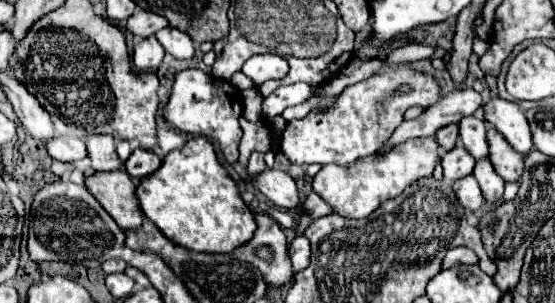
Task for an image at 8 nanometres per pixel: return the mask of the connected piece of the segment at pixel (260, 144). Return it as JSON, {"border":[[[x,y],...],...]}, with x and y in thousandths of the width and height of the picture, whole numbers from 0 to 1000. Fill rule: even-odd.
{"border":[[[438,383],[432,386],[431,406],[438,429],[438,459],[431,472],[431,538],[445,545],[445,518],[452,498],[470,498],[481,505],[488,492],[488,459],[485,459],[485,413],[481,406],[452,406]]]}

